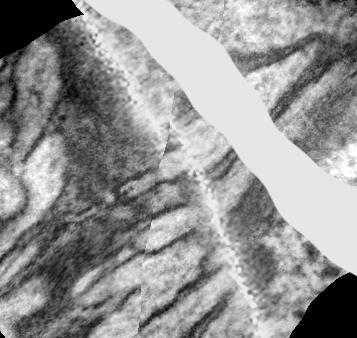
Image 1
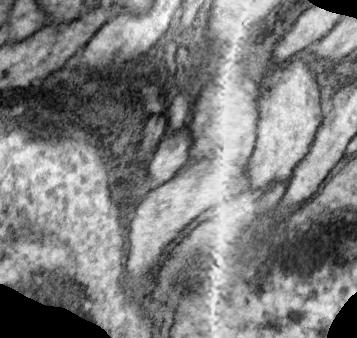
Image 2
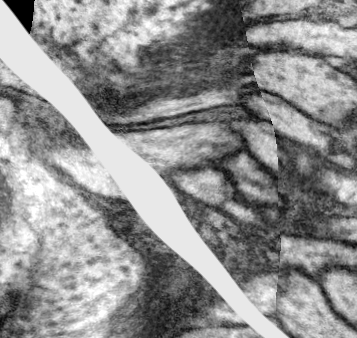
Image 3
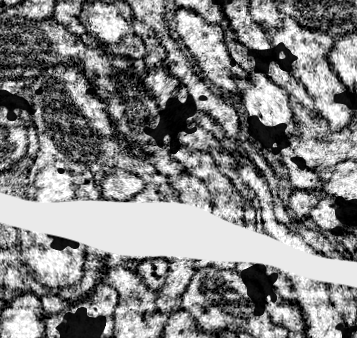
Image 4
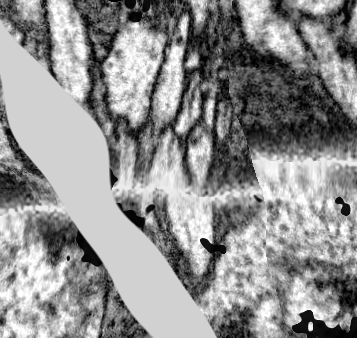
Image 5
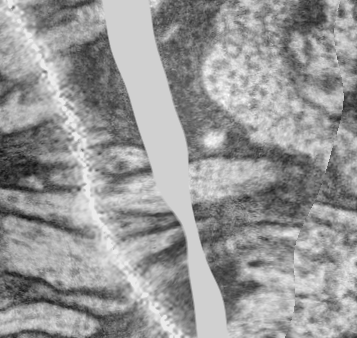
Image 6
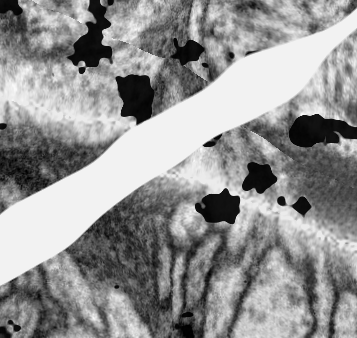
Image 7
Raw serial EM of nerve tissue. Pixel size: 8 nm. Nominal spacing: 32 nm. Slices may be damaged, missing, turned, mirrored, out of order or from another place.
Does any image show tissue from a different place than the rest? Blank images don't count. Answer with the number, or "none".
4

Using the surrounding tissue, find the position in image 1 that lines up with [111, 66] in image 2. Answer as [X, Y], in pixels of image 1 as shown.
[61, 162]

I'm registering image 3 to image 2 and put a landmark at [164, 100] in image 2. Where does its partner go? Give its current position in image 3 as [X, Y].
[234, 228]

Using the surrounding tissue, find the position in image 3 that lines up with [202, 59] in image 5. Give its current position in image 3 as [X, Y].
[301, 179]

